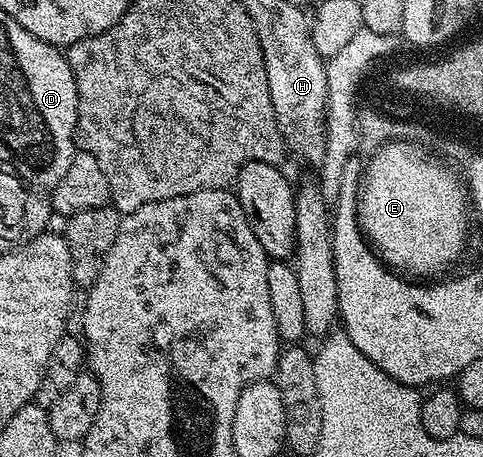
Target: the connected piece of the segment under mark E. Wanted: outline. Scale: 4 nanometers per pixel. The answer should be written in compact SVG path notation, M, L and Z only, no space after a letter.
M388 142L366 162L357 197L360 230L383 263L401 273L435 275L461 253L467 237L467 197L445 171L425 165L405 143Z

